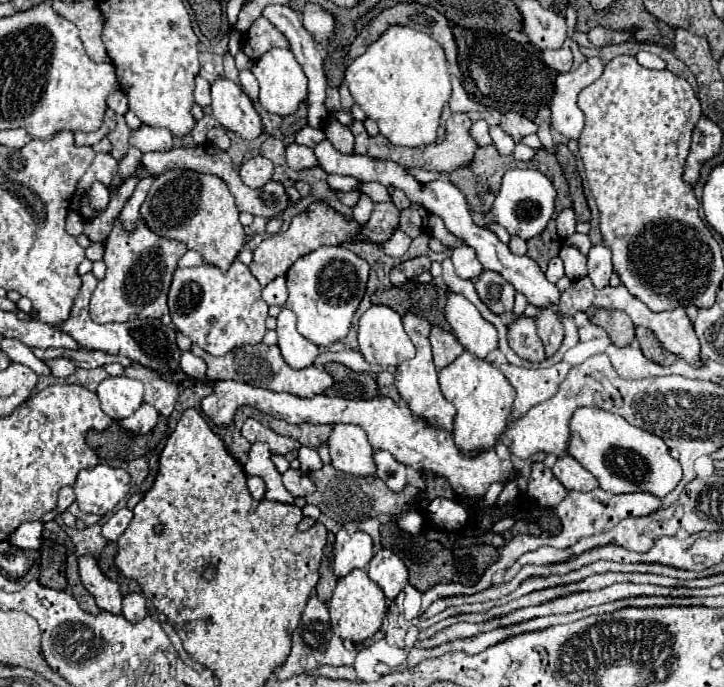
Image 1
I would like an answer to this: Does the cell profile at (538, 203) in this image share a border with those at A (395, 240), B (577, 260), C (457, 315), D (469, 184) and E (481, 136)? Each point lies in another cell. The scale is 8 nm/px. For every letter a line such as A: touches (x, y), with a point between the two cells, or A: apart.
A: apart
B: apart
C: apart
D: touches (498, 190)
E: apart

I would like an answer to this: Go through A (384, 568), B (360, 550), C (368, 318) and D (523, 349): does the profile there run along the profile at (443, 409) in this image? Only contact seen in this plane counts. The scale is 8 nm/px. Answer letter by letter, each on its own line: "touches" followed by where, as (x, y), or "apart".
A: apart
B: apart
C: touches (410, 340)
D: apart

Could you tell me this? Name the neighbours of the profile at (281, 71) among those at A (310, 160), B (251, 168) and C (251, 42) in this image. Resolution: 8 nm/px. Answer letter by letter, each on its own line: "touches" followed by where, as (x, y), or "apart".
A: apart
B: apart
C: touches (269, 50)

